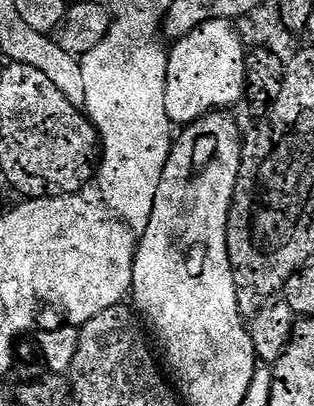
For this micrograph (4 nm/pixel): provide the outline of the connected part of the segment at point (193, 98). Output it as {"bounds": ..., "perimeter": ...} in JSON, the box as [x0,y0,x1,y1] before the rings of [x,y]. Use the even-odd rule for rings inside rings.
{"bounds":[166,21,246,126],"perimeter":[[[211,21],[200,25],[190,35],[181,37],[171,46],[168,55],[168,74],[166,75],[166,115],[173,126],[195,125],[201,118],[213,111],[228,111],[231,105],[238,106],[245,100],[246,46],[241,34],[234,30],[233,22]]]}

